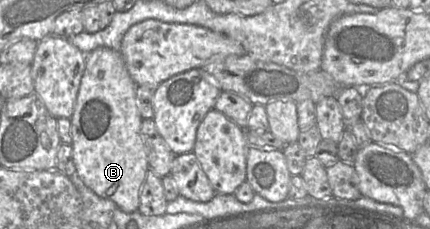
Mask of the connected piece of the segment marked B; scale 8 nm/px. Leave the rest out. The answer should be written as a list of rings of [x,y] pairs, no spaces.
[[[109,47],[97,48],[86,54],[84,74],[70,117],[72,158],[77,177],[99,197],[113,201],[125,212],[138,211],[140,190],[149,171],[147,150],[141,135],[143,118],[136,104],[137,88],[120,52]]]

